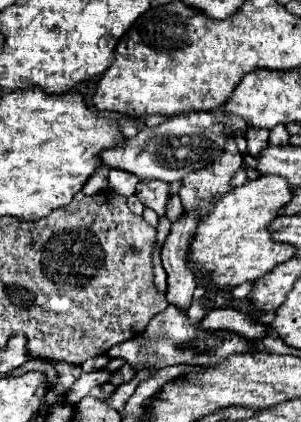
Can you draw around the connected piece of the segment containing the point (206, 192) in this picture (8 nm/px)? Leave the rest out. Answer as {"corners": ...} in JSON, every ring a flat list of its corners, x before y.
{"corners":[[236,142,226,144,226,152,214,160,212,166,206,166,202,172,192,172,182,180,178,196,186,212,198,212,200,220,214,210,214,202,232,190,232,176,242,166,242,154,236,148]]}

